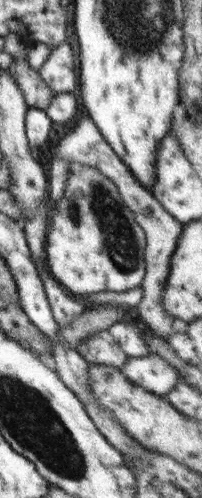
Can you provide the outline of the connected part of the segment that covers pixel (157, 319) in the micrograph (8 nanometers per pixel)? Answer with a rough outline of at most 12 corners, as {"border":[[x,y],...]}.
{"border":[[89,116],[53,158],[95,167],[146,235],[139,317],[154,335],[180,325],[161,298],[183,225],[121,162]]}

